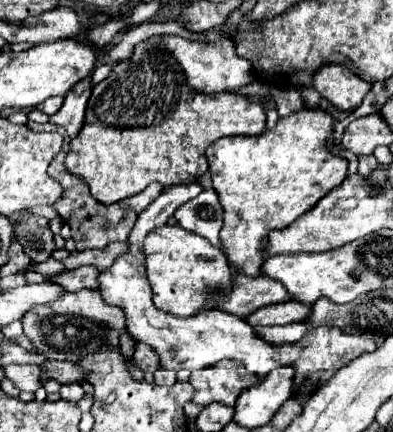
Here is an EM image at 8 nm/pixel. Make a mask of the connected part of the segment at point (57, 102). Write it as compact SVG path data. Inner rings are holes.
M52 96L50 100L44 100L44 102L38 106L38 110L42 110L44 114L48 114L48 116L50 116L50 114L56 114L56 112L60 110L62 102L64 102L64 100L62 100L60 96Z

